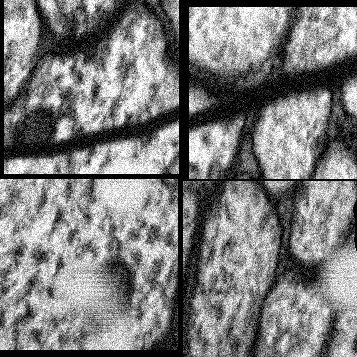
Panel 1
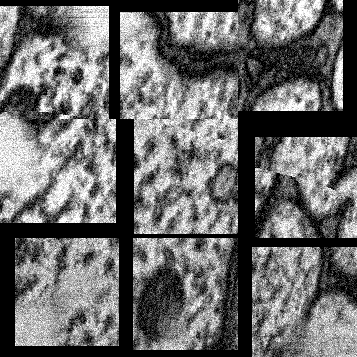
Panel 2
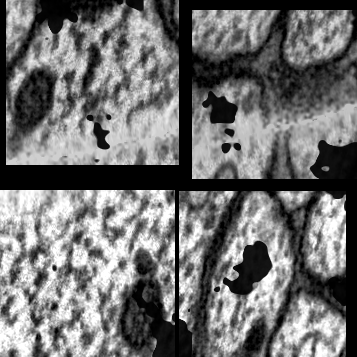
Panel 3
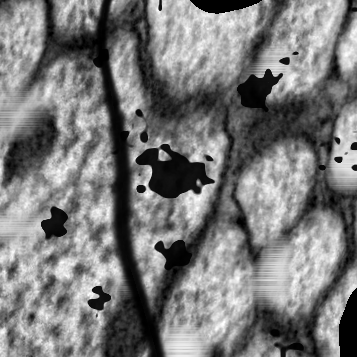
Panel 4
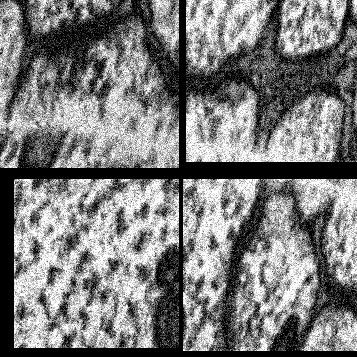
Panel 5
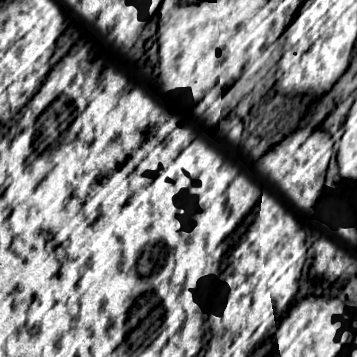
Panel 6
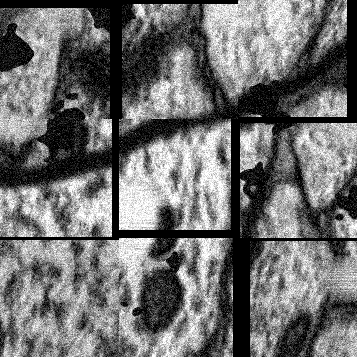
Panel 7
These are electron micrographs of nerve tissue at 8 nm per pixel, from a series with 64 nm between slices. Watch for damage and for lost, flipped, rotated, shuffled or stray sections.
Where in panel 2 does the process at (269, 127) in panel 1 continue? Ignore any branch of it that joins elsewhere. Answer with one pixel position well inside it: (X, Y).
(310, 157)

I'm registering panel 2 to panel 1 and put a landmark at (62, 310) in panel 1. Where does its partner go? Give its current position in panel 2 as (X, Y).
(111, 313)

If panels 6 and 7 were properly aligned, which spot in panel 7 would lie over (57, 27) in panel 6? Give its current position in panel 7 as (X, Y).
(59, 39)

